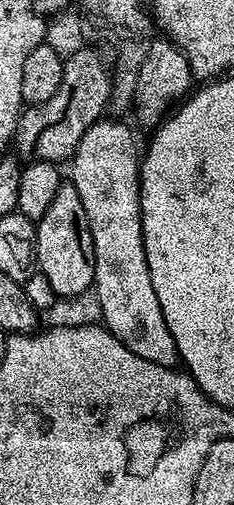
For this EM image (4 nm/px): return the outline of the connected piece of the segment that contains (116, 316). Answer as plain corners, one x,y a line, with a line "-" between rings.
101,118
90,125
76,153
71,158
70,183
78,190
90,222
90,238
94,238
94,293
100,303
103,327
113,332
126,347
146,362
158,362
167,368
177,363
174,334
162,318
154,282
150,282
150,266
146,266
146,246
142,238
140,213
141,149
124,124

